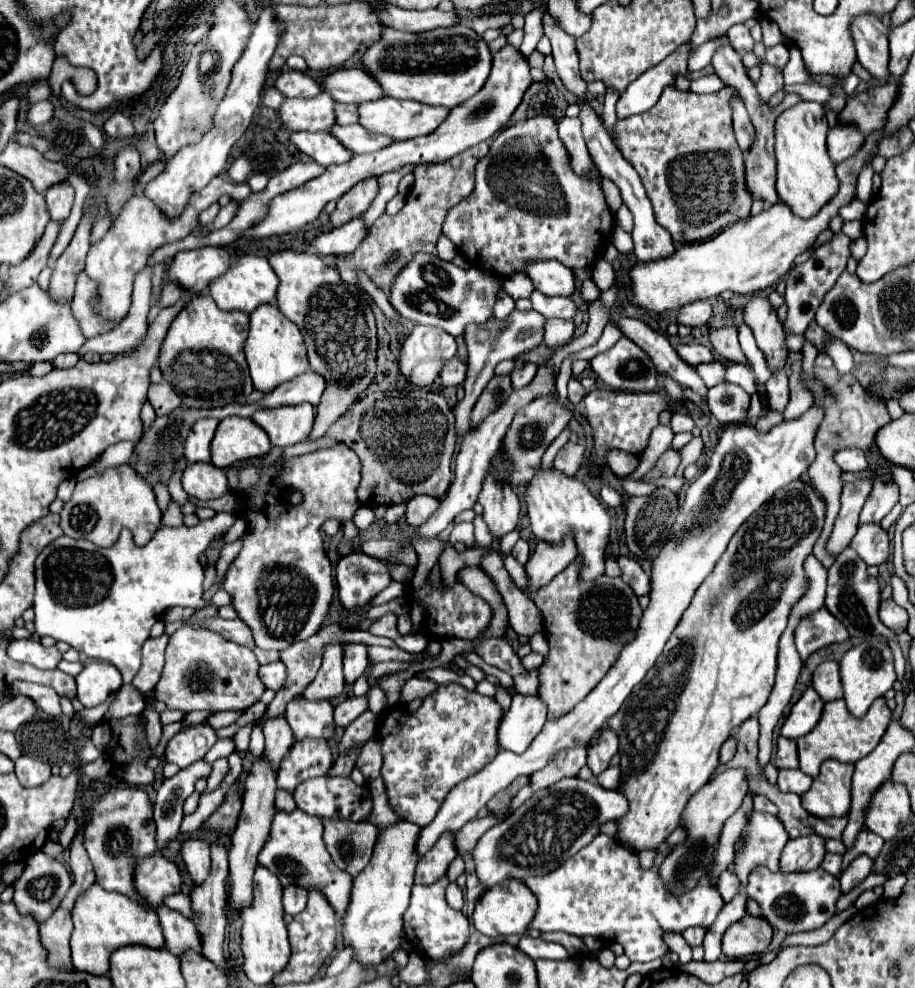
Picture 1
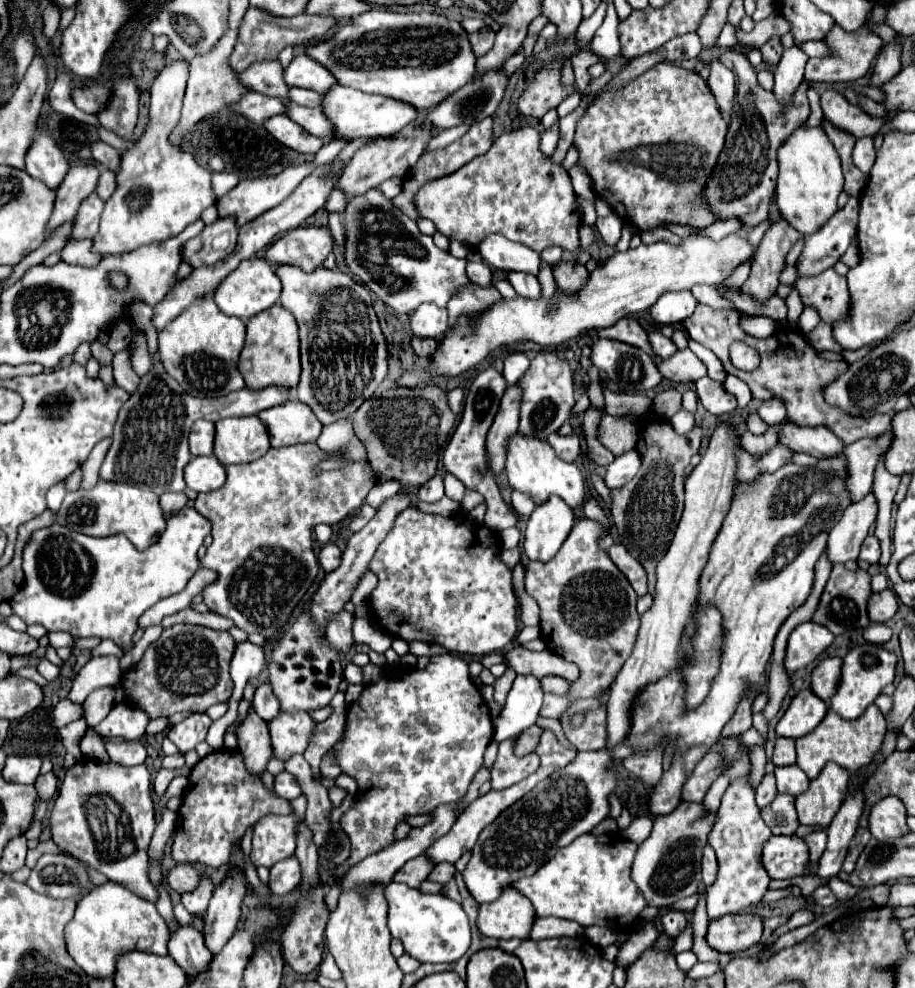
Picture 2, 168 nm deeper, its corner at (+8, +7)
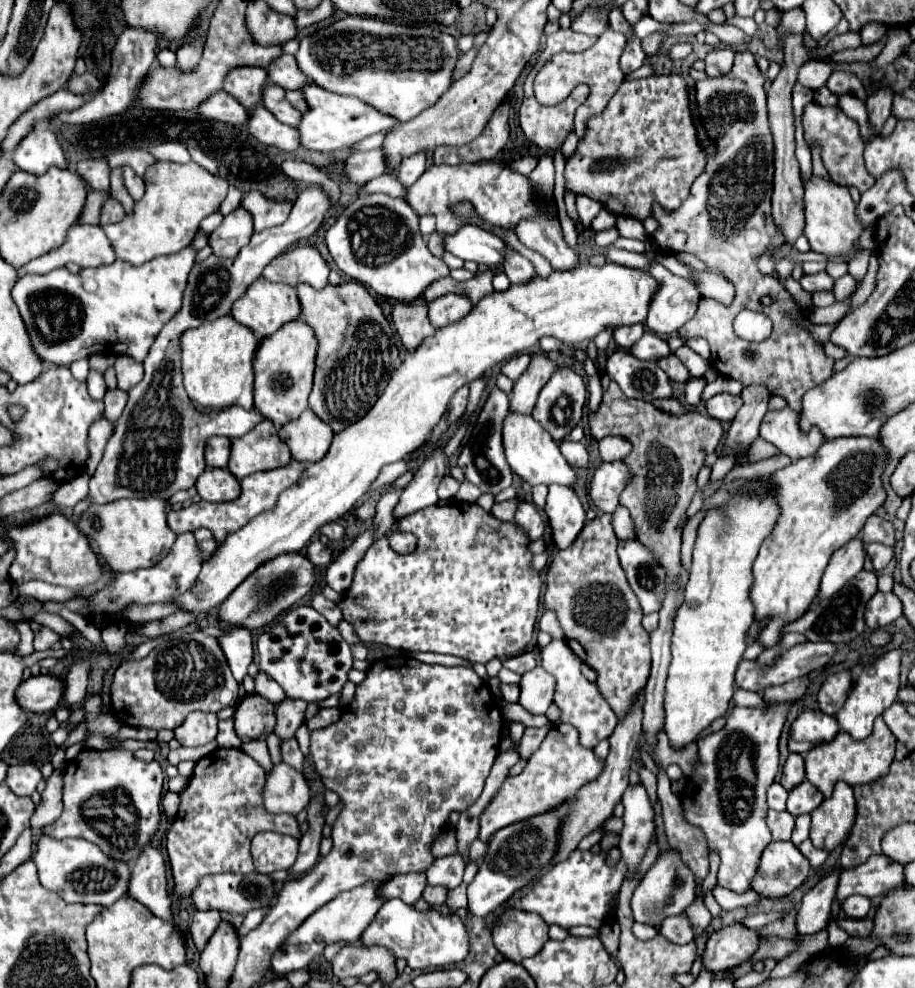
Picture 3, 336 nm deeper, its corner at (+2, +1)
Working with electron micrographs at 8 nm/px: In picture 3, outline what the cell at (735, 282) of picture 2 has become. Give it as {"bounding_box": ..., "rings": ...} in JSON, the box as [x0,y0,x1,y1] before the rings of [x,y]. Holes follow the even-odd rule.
{"bounding_box":[759,251,775,273],"rings":[[[765,251],[759,259],[759,271],[761,273],[773,273],[775,271],[775,261],[773,261],[773,251]]]}

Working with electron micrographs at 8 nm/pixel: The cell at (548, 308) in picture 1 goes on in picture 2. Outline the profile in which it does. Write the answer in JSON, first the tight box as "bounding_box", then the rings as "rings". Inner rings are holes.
{"bounding_box":[507,271,541,299],"rings":[[[511,271],[507,275],[507,281],[525,299],[537,299],[537,297],[541,297],[541,285],[539,285],[539,281],[533,275],[523,275],[523,273]]]}

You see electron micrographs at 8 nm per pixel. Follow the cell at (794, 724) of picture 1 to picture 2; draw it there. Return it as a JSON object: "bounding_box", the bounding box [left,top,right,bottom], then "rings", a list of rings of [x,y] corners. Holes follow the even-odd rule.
{"bounding_box":[777,689,827,739],"rings":[[[803,689],[795,695],[789,709],[777,723],[777,735],[797,739],[813,731],[827,713],[827,703],[819,699],[811,689]]]}

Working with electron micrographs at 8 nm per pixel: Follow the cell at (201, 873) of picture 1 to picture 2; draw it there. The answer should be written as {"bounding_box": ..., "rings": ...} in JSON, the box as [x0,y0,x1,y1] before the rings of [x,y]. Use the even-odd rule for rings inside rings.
{"bounding_box":[181,875,213,915],"rings":[[[199,875],[199,885],[195,891],[191,893],[183,893],[181,895],[181,903],[185,905],[187,911],[195,913],[195,915],[203,915],[207,911],[207,903],[211,899],[211,893],[213,893],[213,883],[207,875]]]}

